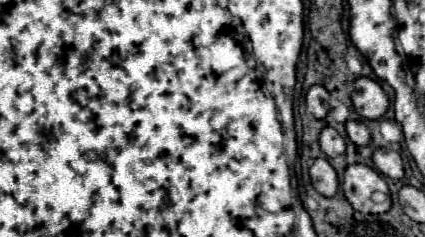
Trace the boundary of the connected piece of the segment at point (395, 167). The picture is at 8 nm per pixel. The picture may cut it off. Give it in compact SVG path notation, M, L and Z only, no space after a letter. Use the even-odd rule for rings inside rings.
M379 148L375 154L373 154L373 162L377 166L377 170L393 180L401 180L405 176L405 170L403 170L403 160L401 156L395 152L395 150L385 150L385 148Z

